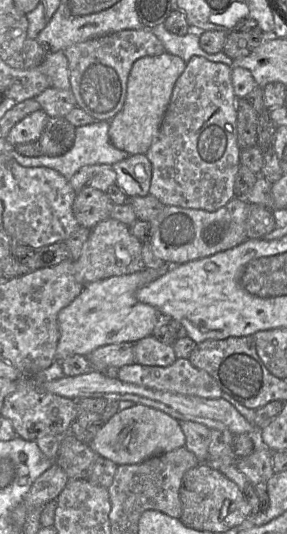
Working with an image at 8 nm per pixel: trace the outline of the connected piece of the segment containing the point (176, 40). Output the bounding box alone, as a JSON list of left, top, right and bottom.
[151,24,233,66]

